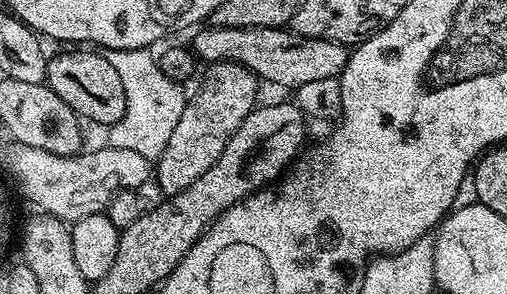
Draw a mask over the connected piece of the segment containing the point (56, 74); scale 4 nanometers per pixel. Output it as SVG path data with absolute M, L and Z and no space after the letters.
M63 49L60 55L51 55L47 61L47 78L45 80L47 87L73 109L80 120L91 123L104 123L110 125L121 121L126 111L126 97L124 86L121 85L120 75L109 65L103 53L95 49Z

